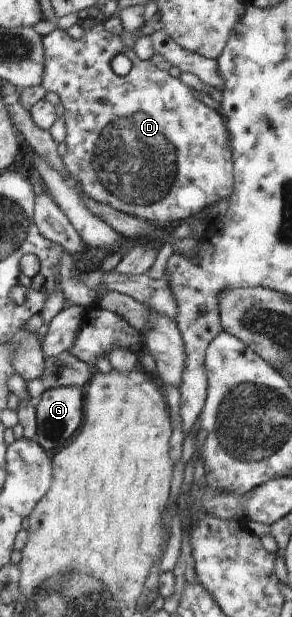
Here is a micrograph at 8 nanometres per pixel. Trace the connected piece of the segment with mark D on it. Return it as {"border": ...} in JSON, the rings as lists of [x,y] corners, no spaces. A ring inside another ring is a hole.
{"border":[[[102,23],[88,29],[78,40],[71,38],[67,31],[52,25],[43,35],[42,45],[44,46],[45,54],[44,73],[41,85],[45,87],[45,90],[53,91],[57,94],[65,109],[62,119],[65,122],[66,128],[64,141],[67,150],[66,154],[62,156],[62,161],[67,172],[74,178],[77,184],[80,184],[86,195],[89,195],[98,203],[109,205],[115,210],[137,217],[142,221],[149,220],[149,222],[158,222],[160,225],[167,224],[167,222],[175,222],[175,220],[185,220],[189,216],[193,216],[198,211],[201,211],[204,207],[215,206],[220,200],[229,198],[234,183],[230,134],[227,132],[221,115],[196,98],[196,95],[199,93],[198,91],[185,85],[179,77],[174,78],[171,76],[169,71],[160,70],[150,60],[140,60],[135,54],[134,49],[125,48],[123,37],[110,34],[105,30]],[[117,54],[125,54],[132,60],[130,72],[122,77],[115,74],[111,69],[111,60]]]}

